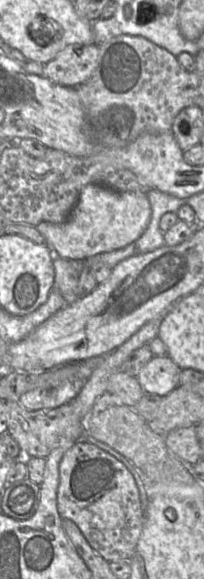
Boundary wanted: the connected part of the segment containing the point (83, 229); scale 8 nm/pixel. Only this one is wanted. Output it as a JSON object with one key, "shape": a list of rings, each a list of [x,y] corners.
{"shape":[[[88,184],[80,192],[69,218],[63,223],[40,222],[35,227],[46,238],[55,257],[84,260],[102,252],[124,248],[146,230],[151,206],[146,193],[117,191],[101,184]]]}

